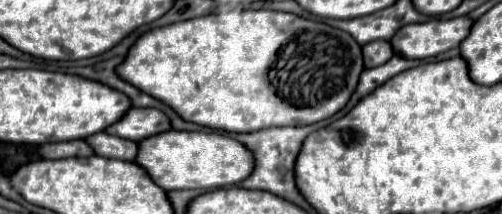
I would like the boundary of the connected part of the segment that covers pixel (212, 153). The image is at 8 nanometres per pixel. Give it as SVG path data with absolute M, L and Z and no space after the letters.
M164 131L162 135L152 135L150 139L142 139L138 143L138 155L134 159L150 179L170 191L170 189L218 189L226 185L236 185L246 179L254 169L252 153L242 147L242 143L204 131Z

